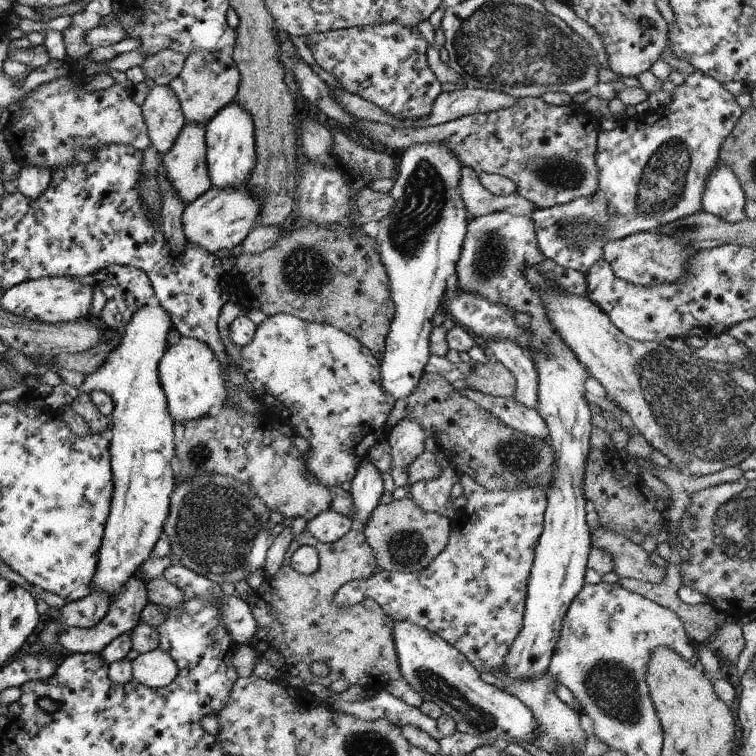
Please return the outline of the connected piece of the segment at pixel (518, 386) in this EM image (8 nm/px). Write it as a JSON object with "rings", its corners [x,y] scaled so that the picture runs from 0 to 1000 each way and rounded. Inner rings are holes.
{"rings":[[[647,448],[638,458],[647,460],[647,463],[649,463],[649,468],[655,471],[656,476],[668,484],[671,489],[676,491],[676,495],[681,501],[681,519],[677,525],[684,532],[688,532],[692,537],[709,542],[712,495],[708,489],[705,478],[701,475],[698,463],[690,462],[681,451],[677,451],[676,448]]]}

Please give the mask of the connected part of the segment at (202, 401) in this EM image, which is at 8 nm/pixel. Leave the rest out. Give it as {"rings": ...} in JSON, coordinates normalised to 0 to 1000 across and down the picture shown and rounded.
{"rings":[[[238,443],[230,456],[221,458],[210,475],[208,492],[231,563],[274,548],[282,534],[298,534],[294,487],[283,466],[269,451]]]}

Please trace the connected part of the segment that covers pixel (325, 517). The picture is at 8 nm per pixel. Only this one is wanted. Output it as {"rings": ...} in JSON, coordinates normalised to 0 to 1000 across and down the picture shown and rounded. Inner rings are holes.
{"rings":[[[427,676],[405,689],[403,698],[423,718],[439,718],[467,698],[466,688],[443,676]]]}

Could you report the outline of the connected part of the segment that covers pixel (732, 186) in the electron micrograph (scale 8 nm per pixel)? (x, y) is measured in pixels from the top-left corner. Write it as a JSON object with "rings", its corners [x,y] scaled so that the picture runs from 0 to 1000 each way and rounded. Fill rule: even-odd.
{"rings":[[[951,221],[937,230],[933,239],[929,278],[963,295],[988,290],[984,282],[984,257],[964,221]]]}

